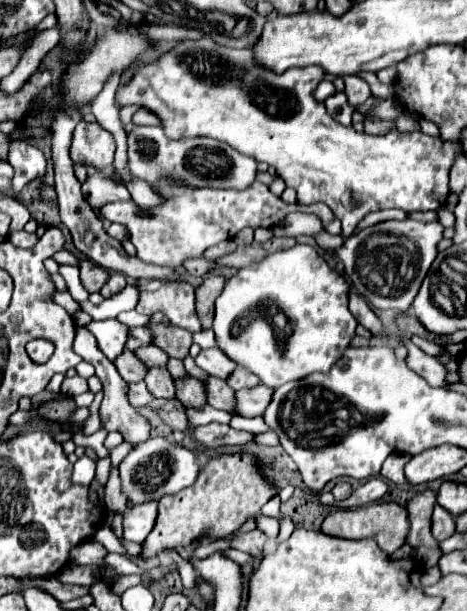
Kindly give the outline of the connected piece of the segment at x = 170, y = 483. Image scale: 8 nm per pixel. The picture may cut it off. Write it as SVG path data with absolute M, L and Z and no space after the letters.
M150 437L148 441L130 449L130 453L120 463L122 493L132 505L146 503L150 499L158 501L164 495L174 495L180 489L194 485L198 473L200 465L196 461L196 453L192 449L184 449L174 441L168 441L166 437Z

